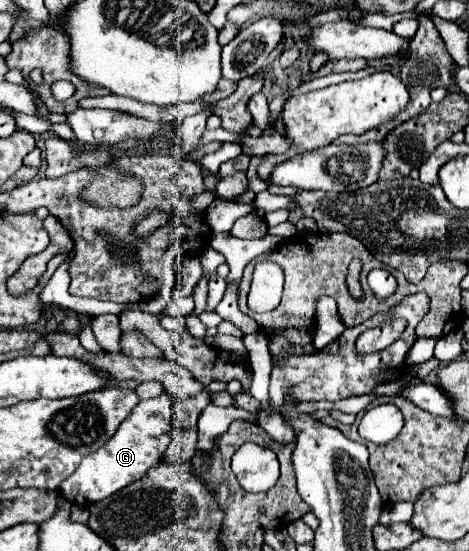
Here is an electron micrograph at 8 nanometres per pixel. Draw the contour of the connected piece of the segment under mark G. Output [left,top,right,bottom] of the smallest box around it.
[58,394,172,504]

